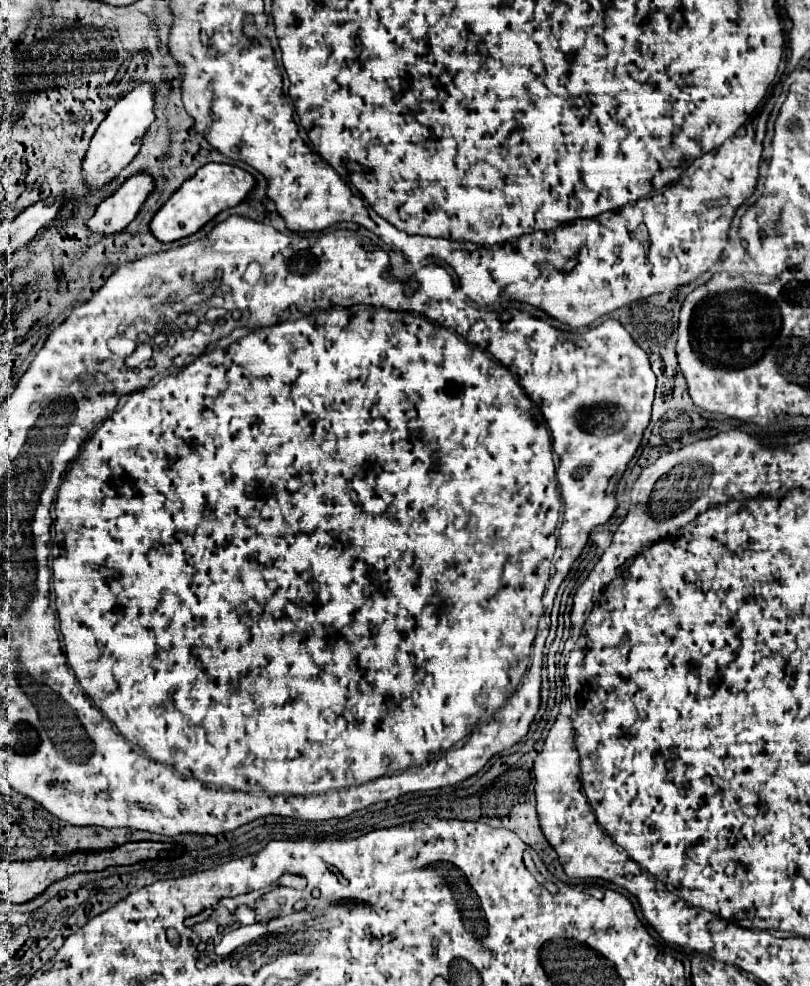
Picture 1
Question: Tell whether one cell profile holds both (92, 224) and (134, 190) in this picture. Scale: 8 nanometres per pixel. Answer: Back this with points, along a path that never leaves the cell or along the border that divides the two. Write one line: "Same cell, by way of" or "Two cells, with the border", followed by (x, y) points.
Same cell, by way of (120, 204)

